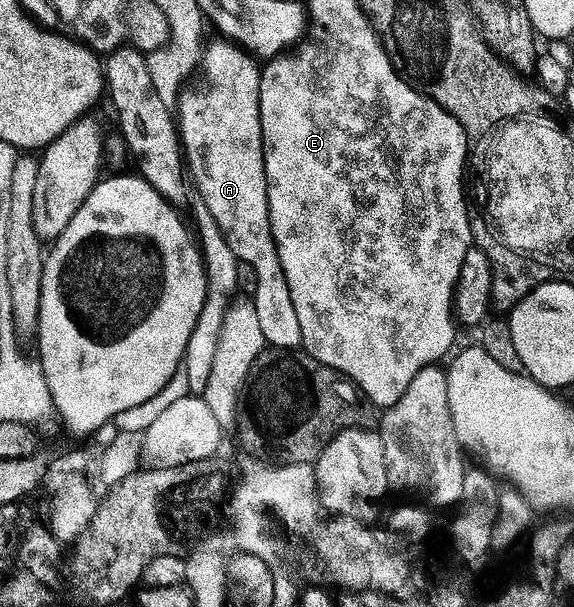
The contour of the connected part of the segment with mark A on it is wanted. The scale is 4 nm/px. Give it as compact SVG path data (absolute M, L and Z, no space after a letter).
M219 40L207 47L204 51L204 61L202 67L202 75L212 87L208 90L208 98L187 98L181 97L178 105L178 131L182 143L182 153L190 171L191 181L200 189L200 198L204 201L207 217L213 218L218 224L224 241L230 244L230 248L235 252L237 258L245 267L248 266L256 273L256 296L254 303L259 317L259 326L262 327L262 333L265 337L267 345L273 350L298 350L302 346L302 324L298 324L298 312L294 308L294 299L290 297L290 284L286 284L286 272L282 272L282 260L278 256L278 248L276 241L272 235L272 225L270 224L270 204L268 203L268 181L266 180L266 164L264 163L264 137L262 136L262 116L260 115L260 76L261 67L258 65L257 59L253 55L245 52L241 47L227 41Z

